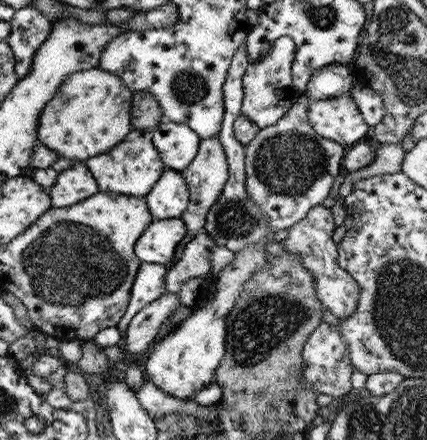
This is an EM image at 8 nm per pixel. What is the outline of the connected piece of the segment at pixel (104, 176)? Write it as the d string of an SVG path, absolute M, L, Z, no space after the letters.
M152 129L131 131L131 137L127 137L123 145L117 145L115 149L111 149L111 153L103 153L87 161L87 165L91 165L91 173L99 177L99 185L103 185L103 191L127 193L135 197L147 196L153 191L154 185L161 179L167 167L158 148L154 146L151 132Z

